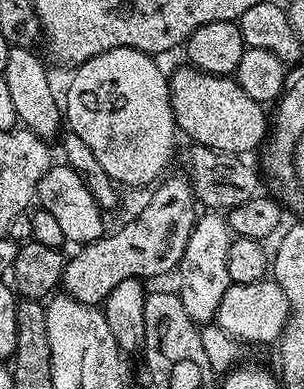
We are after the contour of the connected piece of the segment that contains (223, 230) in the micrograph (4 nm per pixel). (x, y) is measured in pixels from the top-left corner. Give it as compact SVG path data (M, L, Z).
M217 210L198 215L191 238L187 238L187 250L183 250L181 263L175 269L175 276L181 279L181 285L176 285L175 291L180 296L187 314L191 314L191 318L197 321L198 325L205 326L216 321L220 300L231 283L227 270L227 254L234 239L235 233L230 228L228 219Z

